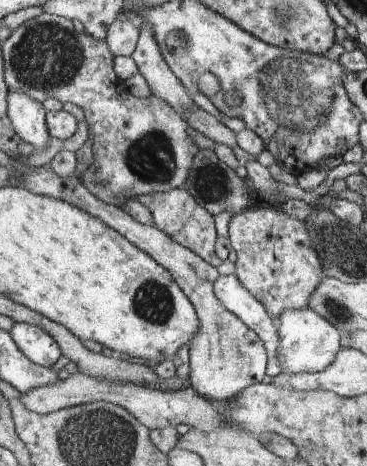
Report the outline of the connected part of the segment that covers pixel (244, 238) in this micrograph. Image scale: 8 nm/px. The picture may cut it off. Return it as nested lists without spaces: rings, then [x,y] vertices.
[[[262,203],[256,209],[245,209],[232,215],[228,223],[228,238],[232,247],[228,260],[235,262],[236,278],[265,306],[273,319],[277,320],[282,311],[308,307],[309,296],[325,275],[322,263],[310,246],[305,220],[284,214],[277,206]]]

